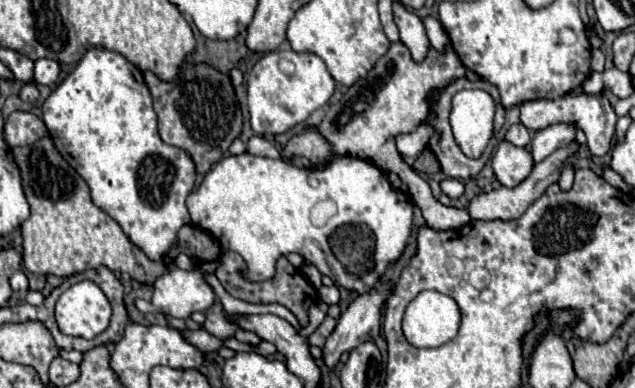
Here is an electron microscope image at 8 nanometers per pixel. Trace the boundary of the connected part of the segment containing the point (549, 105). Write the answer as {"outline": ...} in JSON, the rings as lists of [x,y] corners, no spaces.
{"outline":[[[568,94],[562,100],[530,100],[520,104],[520,120],[526,128],[530,130],[544,130],[552,124],[564,122],[564,124],[574,124],[576,128],[584,130],[588,138],[588,150],[592,156],[604,156],[612,148],[612,138],[614,138],[614,126],[616,126],[616,114],[612,106],[608,104],[608,98],[604,94]]]}

